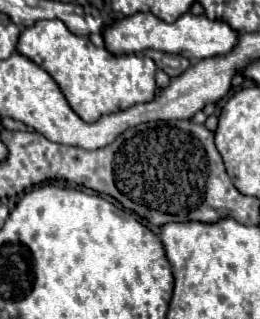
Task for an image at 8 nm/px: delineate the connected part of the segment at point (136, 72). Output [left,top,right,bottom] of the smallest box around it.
[18,20,156,122]

